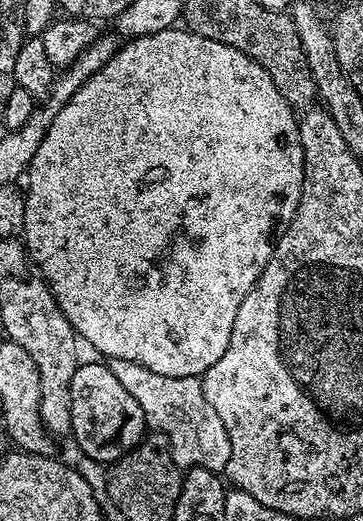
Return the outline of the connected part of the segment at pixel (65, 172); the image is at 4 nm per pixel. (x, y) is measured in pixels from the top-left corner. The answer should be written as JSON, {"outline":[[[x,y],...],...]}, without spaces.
{"outline":[[[170,27],[161,33],[136,35],[129,42],[126,42],[116,52],[114,58],[55,114],[30,167],[25,172],[26,179],[24,227],[21,238],[26,246],[30,262],[34,266],[35,263],[39,266],[40,272],[38,271],[38,274],[42,276],[51,292],[54,293],[57,305],[65,313],[69,325],[73,325],[76,336],[86,346],[88,343],[89,346],[96,347],[101,354],[107,355],[103,357],[108,360],[137,361],[137,365],[145,365],[145,369],[153,369],[153,373],[161,373],[165,377],[201,377],[210,367],[217,365],[221,353],[225,353],[225,345],[229,345],[229,337],[233,333],[233,321],[237,317],[237,309],[241,309],[241,301],[245,301],[245,297],[253,290],[255,283],[261,277],[261,273],[271,256],[273,240],[276,238],[281,225],[290,223],[291,218],[295,216],[303,188],[303,146],[299,140],[299,121],[296,112],[285,101],[285,97],[281,97],[277,85],[273,85],[269,73],[265,73],[265,69],[261,69],[261,65],[257,65],[257,61],[253,61],[248,55],[233,49],[229,45],[221,45],[221,41],[206,39],[186,29]]]}

